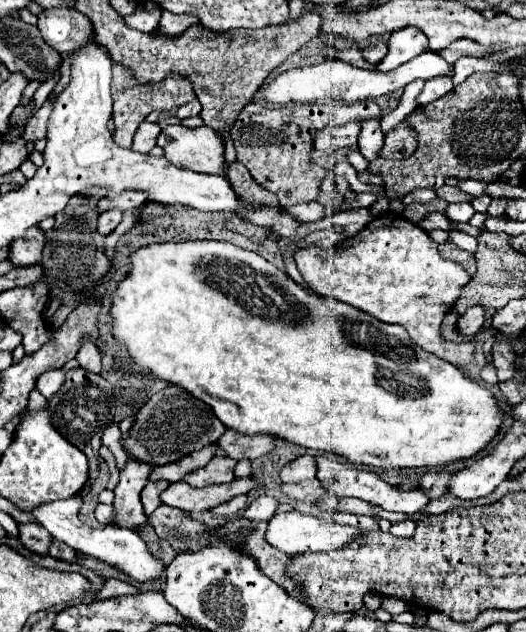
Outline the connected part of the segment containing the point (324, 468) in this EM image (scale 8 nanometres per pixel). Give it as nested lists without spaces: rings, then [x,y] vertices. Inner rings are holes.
[[[317,455],[315,457],[317,467],[319,467],[319,481],[323,483],[325,489],[329,489],[331,493],[339,495],[339,497],[359,497],[371,505],[377,505],[385,511],[399,511],[399,513],[417,513],[421,511],[421,507],[425,507],[429,503],[429,497],[425,493],[421,493],[421,489],[415,489],[411,493],[399,493],[393,485],[389,485],[379,473],[375,471],[365,471],[365,469],[357,469],[357,467],[349,467],[347,463],[341,463],[333,457],[327,455]]]

